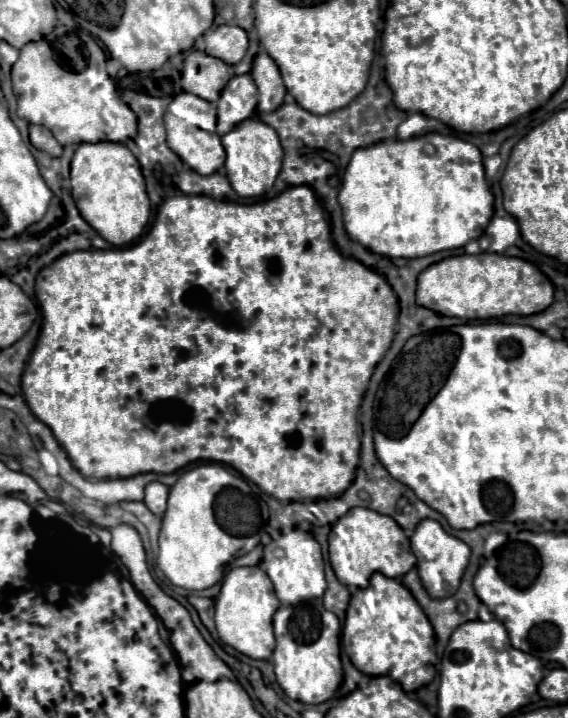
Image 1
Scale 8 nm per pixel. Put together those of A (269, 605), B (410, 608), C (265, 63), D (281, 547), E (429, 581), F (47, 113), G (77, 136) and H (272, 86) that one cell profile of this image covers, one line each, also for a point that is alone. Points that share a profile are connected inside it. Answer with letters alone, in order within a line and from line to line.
A
B
C H
D
E
F G

